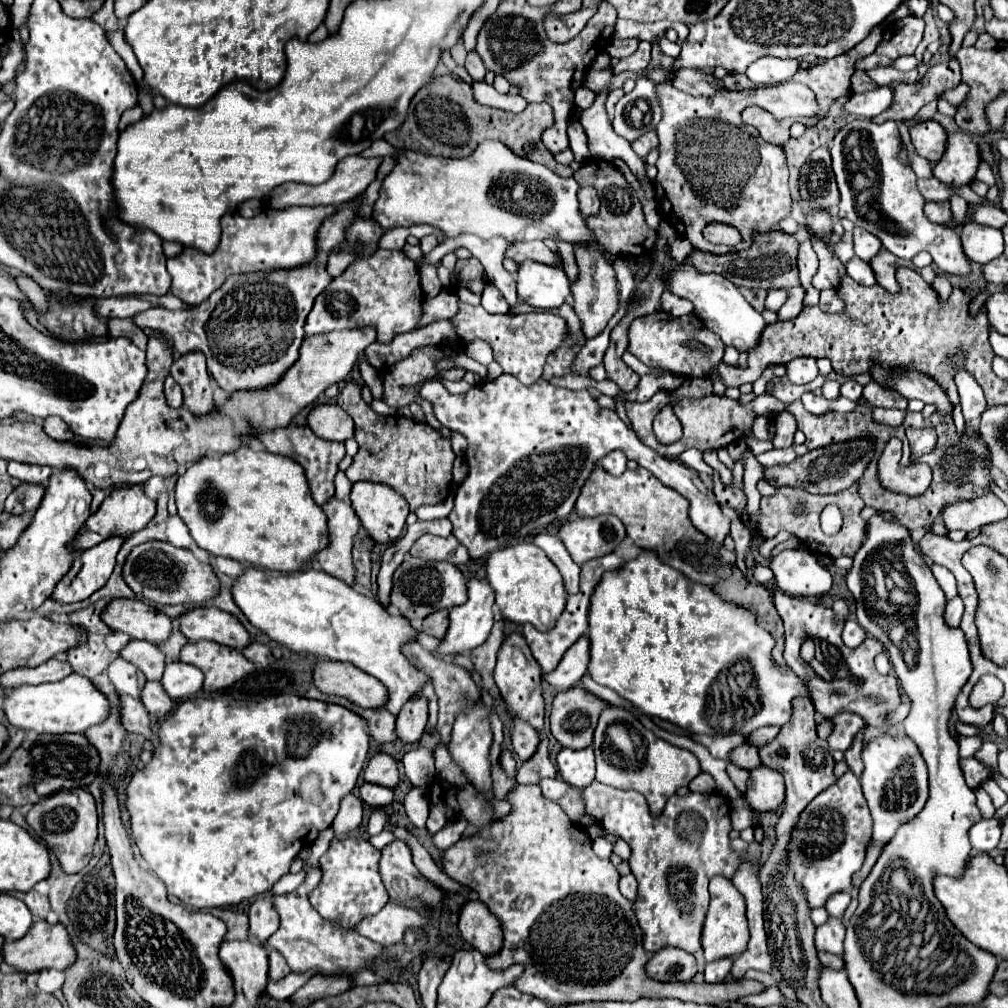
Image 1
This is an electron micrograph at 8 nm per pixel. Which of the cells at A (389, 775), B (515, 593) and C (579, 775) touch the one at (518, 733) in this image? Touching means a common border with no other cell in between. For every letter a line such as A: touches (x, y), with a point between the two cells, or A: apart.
A: apart
B: apart
C: apart

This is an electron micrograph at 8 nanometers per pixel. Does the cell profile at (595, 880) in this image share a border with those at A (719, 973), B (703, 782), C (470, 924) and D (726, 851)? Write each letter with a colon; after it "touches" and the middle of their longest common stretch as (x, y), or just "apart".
A: touches (714, 982)
B: apart
C: touches (499, 922)
D: touches (640, 929)

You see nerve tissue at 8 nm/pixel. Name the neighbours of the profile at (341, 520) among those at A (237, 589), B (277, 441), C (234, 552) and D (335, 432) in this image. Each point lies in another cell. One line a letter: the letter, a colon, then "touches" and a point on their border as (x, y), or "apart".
A: touches (334, 576)
B: touches (329, 500)
C: touches (327, 533)
D: apart

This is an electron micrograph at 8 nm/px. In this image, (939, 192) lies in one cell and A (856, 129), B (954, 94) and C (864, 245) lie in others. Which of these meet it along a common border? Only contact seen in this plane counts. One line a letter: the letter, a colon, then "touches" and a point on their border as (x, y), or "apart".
A: touches (919, 190)
B: apart
C: apart

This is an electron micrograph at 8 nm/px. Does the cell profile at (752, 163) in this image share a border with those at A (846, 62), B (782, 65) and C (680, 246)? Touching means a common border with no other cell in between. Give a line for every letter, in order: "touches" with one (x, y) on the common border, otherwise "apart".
A: touches (813, 92)
B: touches (774, 83)
C: touches (687, 240)

